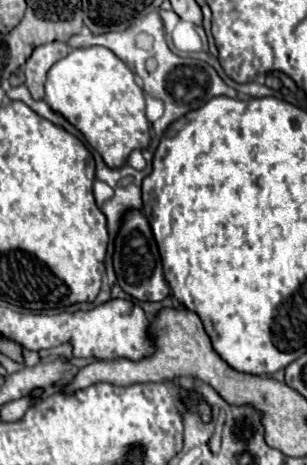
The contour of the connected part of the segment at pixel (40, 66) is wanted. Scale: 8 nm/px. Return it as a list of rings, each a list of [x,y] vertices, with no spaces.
[[[48,43],[48,45],[40,45],[34,49],[32,57],[26,61],[24,65],[24,73],[26,73],[26,87],[32,95],[32,99],[44,99],[44,81],[46,81],[46,73],[50,71],[50,67],[64,59],[70,53],[70,47],[66,43]]]

